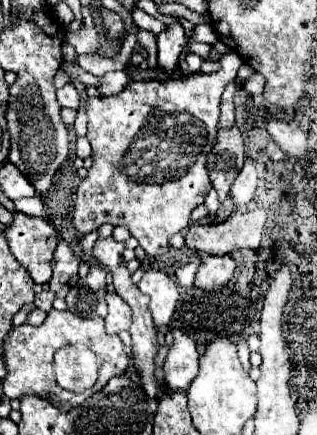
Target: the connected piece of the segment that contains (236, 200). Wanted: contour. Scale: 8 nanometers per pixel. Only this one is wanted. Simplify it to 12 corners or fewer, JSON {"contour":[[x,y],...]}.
{"contour":[[254,160],[244,168],[230,188],[234,208],[254,198],[258,174]]}

